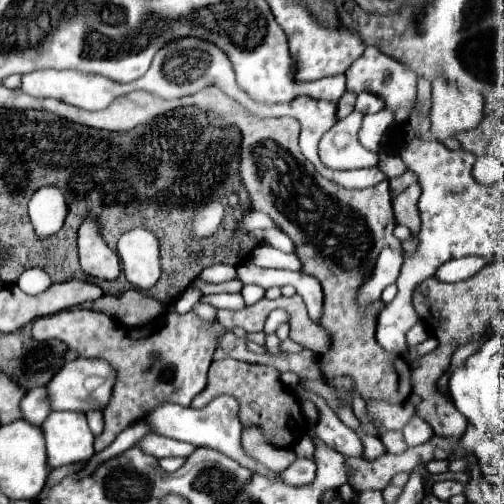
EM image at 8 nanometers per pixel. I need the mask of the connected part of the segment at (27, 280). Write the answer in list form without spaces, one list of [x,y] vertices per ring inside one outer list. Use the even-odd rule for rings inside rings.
[[[32,268],[32,270],[26,270],[22,276],[20,276],[20,280],[18,280],[18,284],[20,286],[40,286],[40,290],[46,290],[50,284],[52,284],[52,280],[50,280],[50,276],[44,272],[44,270],[40,270],[40,268]]]

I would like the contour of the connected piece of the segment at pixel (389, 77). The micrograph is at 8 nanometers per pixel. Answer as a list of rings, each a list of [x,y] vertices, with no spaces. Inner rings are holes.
[[[368,46],[364,50],[364,54],[346,70],[344,76],[346,76],[346,90],[348,92],[354,92],[354,94],[370,92],[370,94],[382,98],[384,106],[394,112],[396,126],[402,126],[408,122],[410,110],[414,106],[414,100],[416,100],[416,80],[418,80],[416,74],[408,66],[382,54],[378,48]]]

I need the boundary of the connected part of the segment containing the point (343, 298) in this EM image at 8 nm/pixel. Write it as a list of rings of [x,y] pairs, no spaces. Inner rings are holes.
[[[216,86],[178,100],[162,100],[154,94],[130,92],[116,98],[106,110],[98,112],[78,110],[76,106],[46,98],[42,110],[82,126],[110,132],[128,132],[142,122],[182,106],[196,106],[202,110],[208,116],[210,126],[236,126],[240,130],[240,176],[248,188],[252,210],[266,212],[274,224],[292,238],[296,256],[302,262],[302,272],[314,276],[322,284],[324,306],[318,324],[330,332],[330,350],[320,354],[324,374],[352,378],[356,394],[360,394],[364,400],[384,400],[390,404],[404,402],[412,392],[410,380],[406,378],[408,370],[394,366],[396,356],[386,354],[386,350],[382,350],[374,338],[374,322],[376,314],[382,310],[382,302],[374,306],[372,318],[362,316],[354,306],[354,294],[358,286],[370,276],[378,254],[382,248],[386,248],[384,230],[394,216],[388,180],[364,190],[348,190],[332,184],[330,180],[324,180],[318,172],[314,172],[312,164],[298,148],[300,126],[294,118],[250,118],[246,110],[238,106],[238,102],[222,94],[222,90]]]

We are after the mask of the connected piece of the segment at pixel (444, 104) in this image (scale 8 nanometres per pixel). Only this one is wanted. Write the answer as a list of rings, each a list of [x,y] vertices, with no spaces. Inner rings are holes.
[[[434,80],[432,82],[430,138],[434,138],[436,142],[444,142],[446,138],[456,138],[460,132],[474,130],[482,122],[482,118],[484,118],[482,106],[484,106],[484,100],[482,100],[482,96],[478,92],[466,90],[466,94],[464,94],[456,86],[448,84],[446,80]]]

